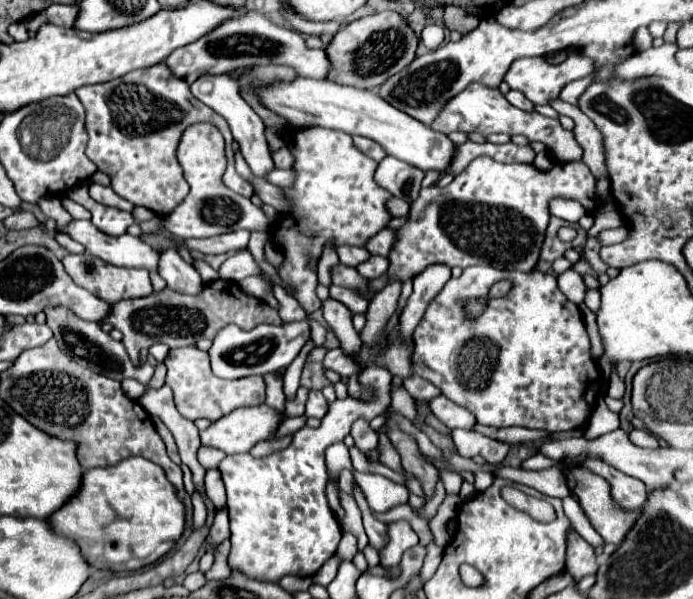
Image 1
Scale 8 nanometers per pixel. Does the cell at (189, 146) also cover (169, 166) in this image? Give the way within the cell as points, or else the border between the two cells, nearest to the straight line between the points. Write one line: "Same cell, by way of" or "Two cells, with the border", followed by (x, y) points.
Two cells, with the border (189, 186), (184, 178), (182, 165), (177, 157), (177, 149), (183, 133), (190, 126), (204, 123)

